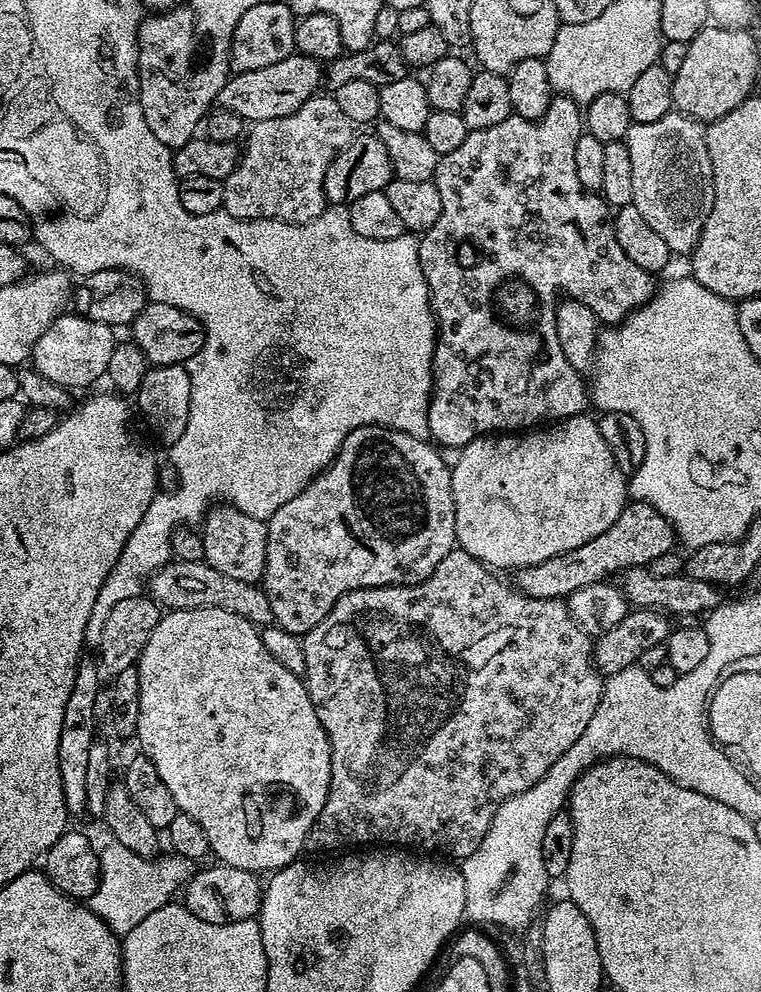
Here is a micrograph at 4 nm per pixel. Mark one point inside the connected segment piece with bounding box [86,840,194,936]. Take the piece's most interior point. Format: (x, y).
(131, 887)

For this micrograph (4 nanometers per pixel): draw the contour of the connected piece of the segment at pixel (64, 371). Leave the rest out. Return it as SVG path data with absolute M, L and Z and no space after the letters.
M62 314L48 327L46 334L38 338L30 364L43 378L48 378L62 388L88 388L95 380L105 379L110 366L110 354L114 354L117 342L117 333L110 325L94 322L85 316Z

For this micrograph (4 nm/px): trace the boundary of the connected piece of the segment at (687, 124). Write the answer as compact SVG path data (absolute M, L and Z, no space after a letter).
M673 110L658 122L630 126L626 137L634 174L634 198L631 204L646 218L673 254L690 254L712 209L714 178L705 129L689 116Z

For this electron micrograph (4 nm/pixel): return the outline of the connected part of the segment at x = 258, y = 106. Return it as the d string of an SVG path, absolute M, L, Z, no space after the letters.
M293 54L274 62L274 66L262 66L262 70L246 70L229 75L228 81L216 95L219 107L238 114L245 122L282 118L298 110L304 103L317 95L322 84L321 61Z

